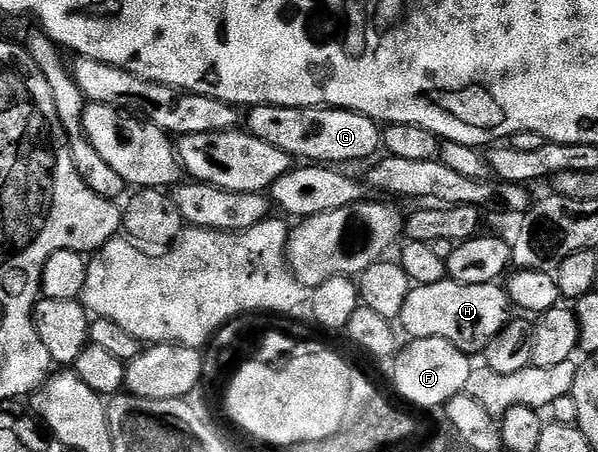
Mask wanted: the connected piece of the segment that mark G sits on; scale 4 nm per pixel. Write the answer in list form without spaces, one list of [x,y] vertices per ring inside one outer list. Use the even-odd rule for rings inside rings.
[[[254,106],[247,114],[247,133],[258,140],[266,140],[266,144],[274,144],[274,148],[282,148],[282,152],[289,154],[293,160],[303,160],[308,164],[344,164],[340,162],[375,159],[382,150],[381,123],[353,110],[327,106]]]

